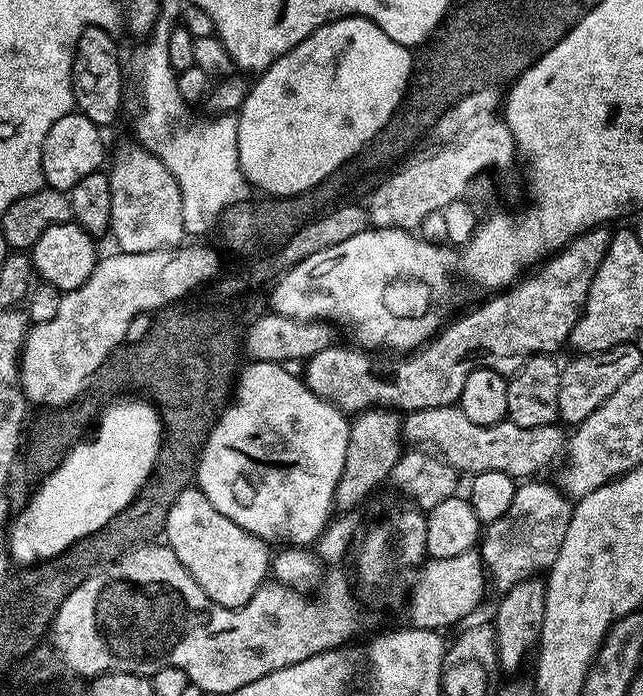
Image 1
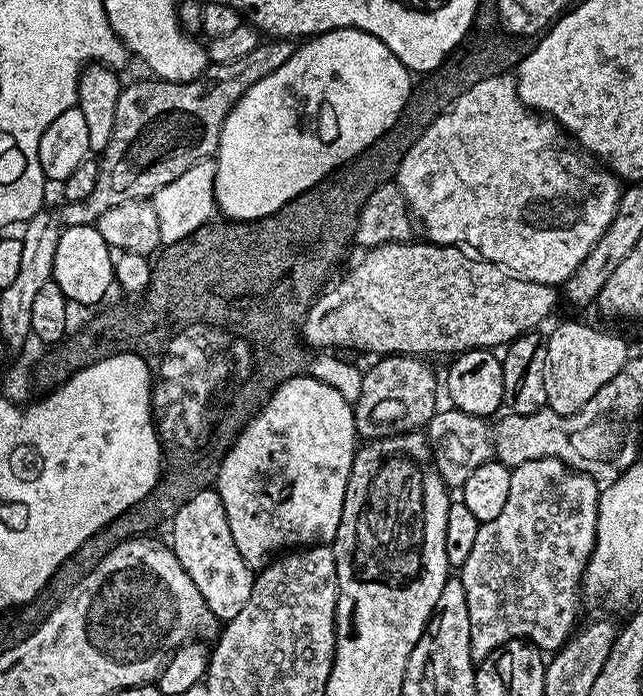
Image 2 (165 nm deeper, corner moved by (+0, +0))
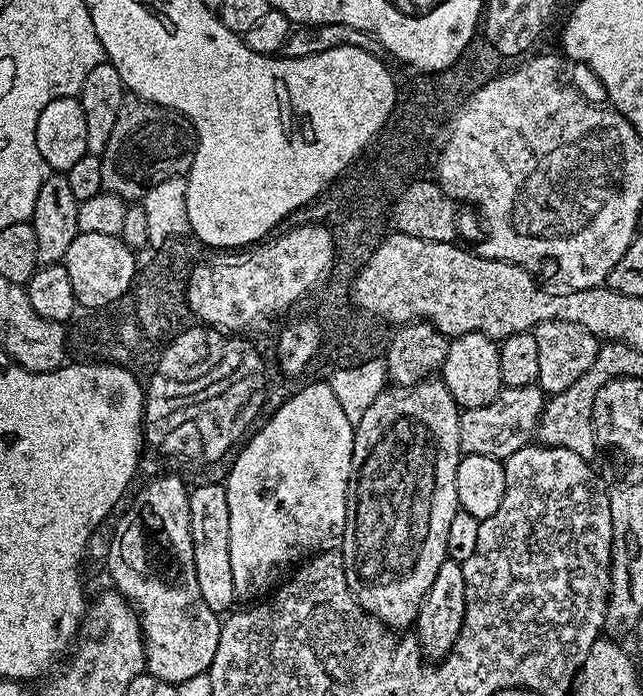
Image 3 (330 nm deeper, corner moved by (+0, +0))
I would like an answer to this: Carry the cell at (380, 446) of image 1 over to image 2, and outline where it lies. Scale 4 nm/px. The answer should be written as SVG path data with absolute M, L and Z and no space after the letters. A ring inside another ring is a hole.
M385 356L377 359L372 369L367 369L362 378L362 394L354 402L356 435L361 441L381 440L387 436L397 436L403 432L413 433L423 429L438 411L436 405L436 376L427 359L419 356Z

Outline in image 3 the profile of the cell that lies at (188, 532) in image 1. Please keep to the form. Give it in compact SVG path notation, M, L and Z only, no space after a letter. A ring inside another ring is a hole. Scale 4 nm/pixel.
M223 483L196 484L189 491L188 501L190 502L190 534L194 542L194 574L198 578L198 590L202 590L202 602L206 602L206 606L210 606L212 612L224 614L233 607L231 604L237 603L238 600L234 590L234 577L230 571L228 489Z

